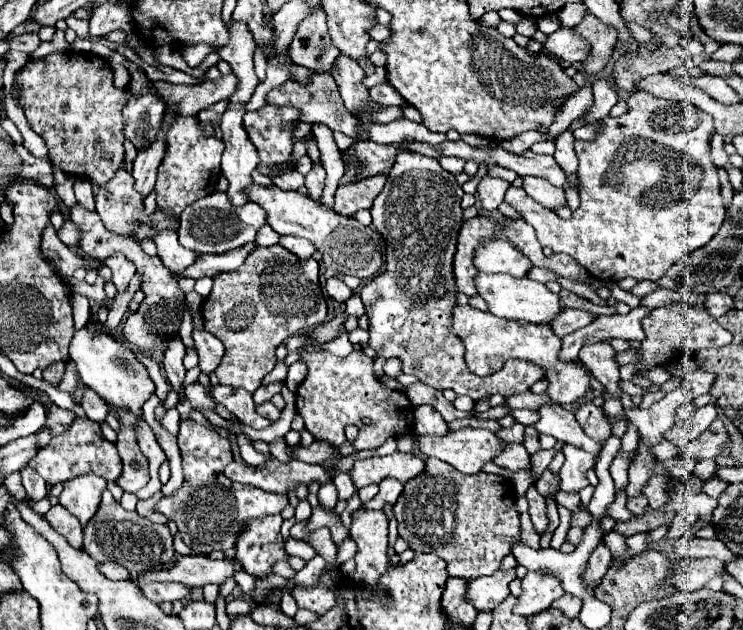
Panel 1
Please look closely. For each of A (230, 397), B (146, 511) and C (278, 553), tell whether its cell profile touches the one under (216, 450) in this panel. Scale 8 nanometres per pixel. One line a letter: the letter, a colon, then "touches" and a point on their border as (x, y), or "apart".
A: apart
B: touches (158, 511)
C: touches (247, 526)

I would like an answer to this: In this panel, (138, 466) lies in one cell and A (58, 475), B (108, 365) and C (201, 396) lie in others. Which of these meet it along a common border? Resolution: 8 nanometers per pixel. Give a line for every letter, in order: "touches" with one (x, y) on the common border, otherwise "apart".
A: touches (120, 459)
B: touches (128, 412)
C: apart

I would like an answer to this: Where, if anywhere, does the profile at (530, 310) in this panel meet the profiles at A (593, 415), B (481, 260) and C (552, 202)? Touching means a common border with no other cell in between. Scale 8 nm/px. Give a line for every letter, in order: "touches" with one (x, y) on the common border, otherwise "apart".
A: apart
B: touches (503, 273)
C: apart

